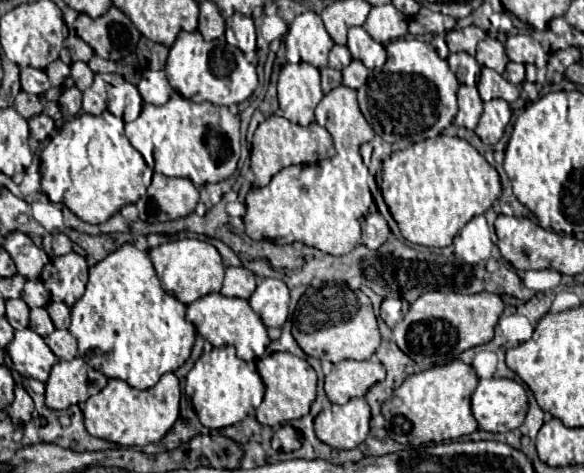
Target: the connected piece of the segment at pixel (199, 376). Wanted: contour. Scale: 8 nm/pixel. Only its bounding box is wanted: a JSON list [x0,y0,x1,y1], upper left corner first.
[185,347,264,429]

